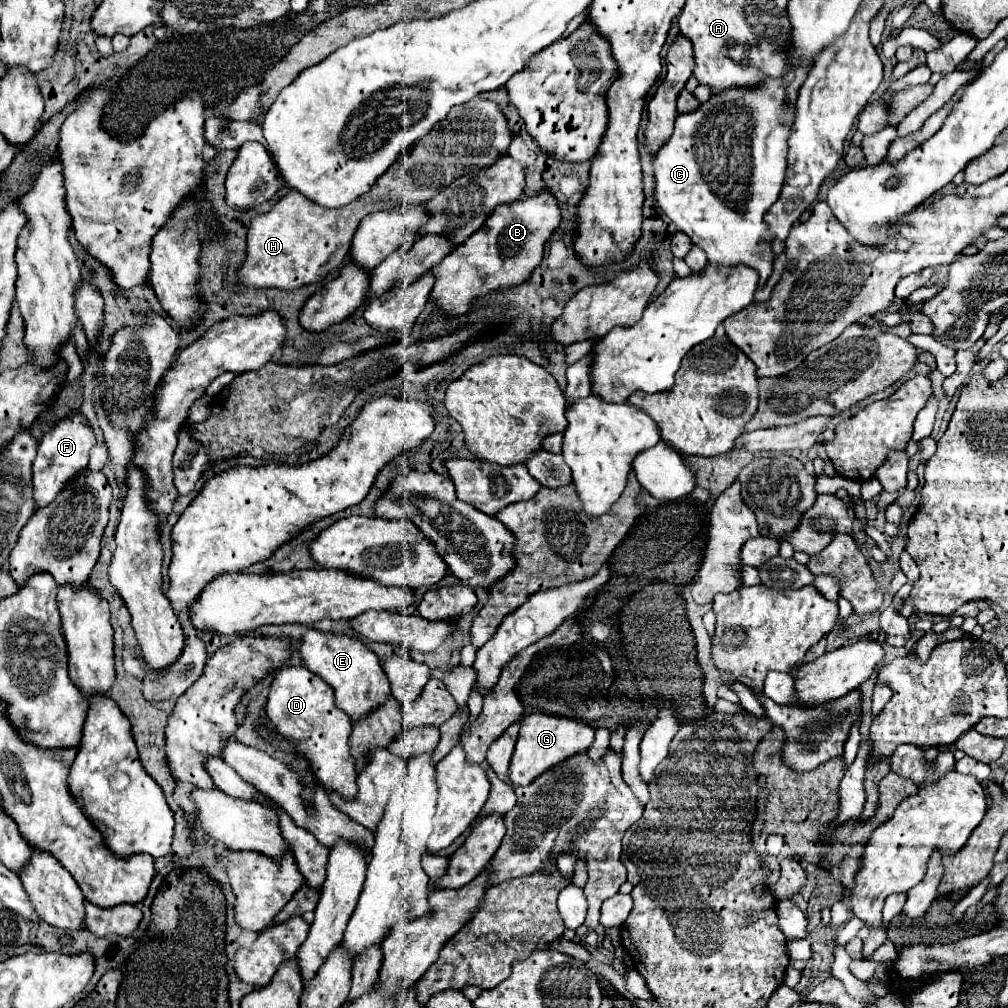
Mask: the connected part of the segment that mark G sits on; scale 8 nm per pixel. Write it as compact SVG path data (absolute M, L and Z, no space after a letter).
M531 713L525 715L521 721L517 745L509 763L509 783L513 787L519 785L529 785L537 775L547 771L549 767L561 763L563 759L587 751L593 743L595 729L587 723L567 719L567 717L555 717L555 715L545 715L545 713Z

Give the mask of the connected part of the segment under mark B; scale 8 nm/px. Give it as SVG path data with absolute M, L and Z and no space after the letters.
M549 189L535 191L533 195L523 195L521 199L513 201L509 205L499 205L497 209L493 209L489 219L483 223L483 227L477 233L469 235L469 239L465 243L457 245L439 265L435 265L431 269L431 273L435 277L435 287L431 293L433 299L437 299L439 307L445 313L461 315L461 313L469 311L471 299L485 295L489 291L495 291L495 289L515 287L515 285L523 283L525 279L529 279L531 271L541 263L545 243L559 229L559 225L561 225L561 205L559 205L557 197L553 195L553 191L549 191Z

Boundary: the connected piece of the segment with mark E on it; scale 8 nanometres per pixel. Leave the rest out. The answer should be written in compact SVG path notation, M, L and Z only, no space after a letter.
M311 629L305 631L299 641L299 655L309 671L321 675L335 689L337 707L343 709L353 721L379 707L391 693L391 685L385 677L385 671L381 669L379 657L357 637Z

